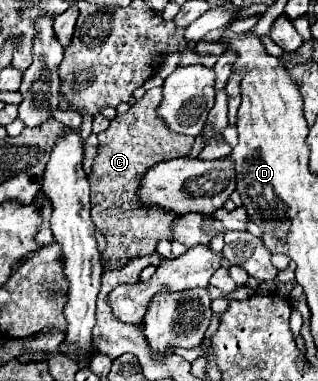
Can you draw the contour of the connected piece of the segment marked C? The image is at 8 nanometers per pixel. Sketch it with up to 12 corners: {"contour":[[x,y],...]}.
{"contour":[[151,88],[99,132],[91,218],[107,270],[153,254],[173,212],[137,206],[137,178],[195,138]]}

